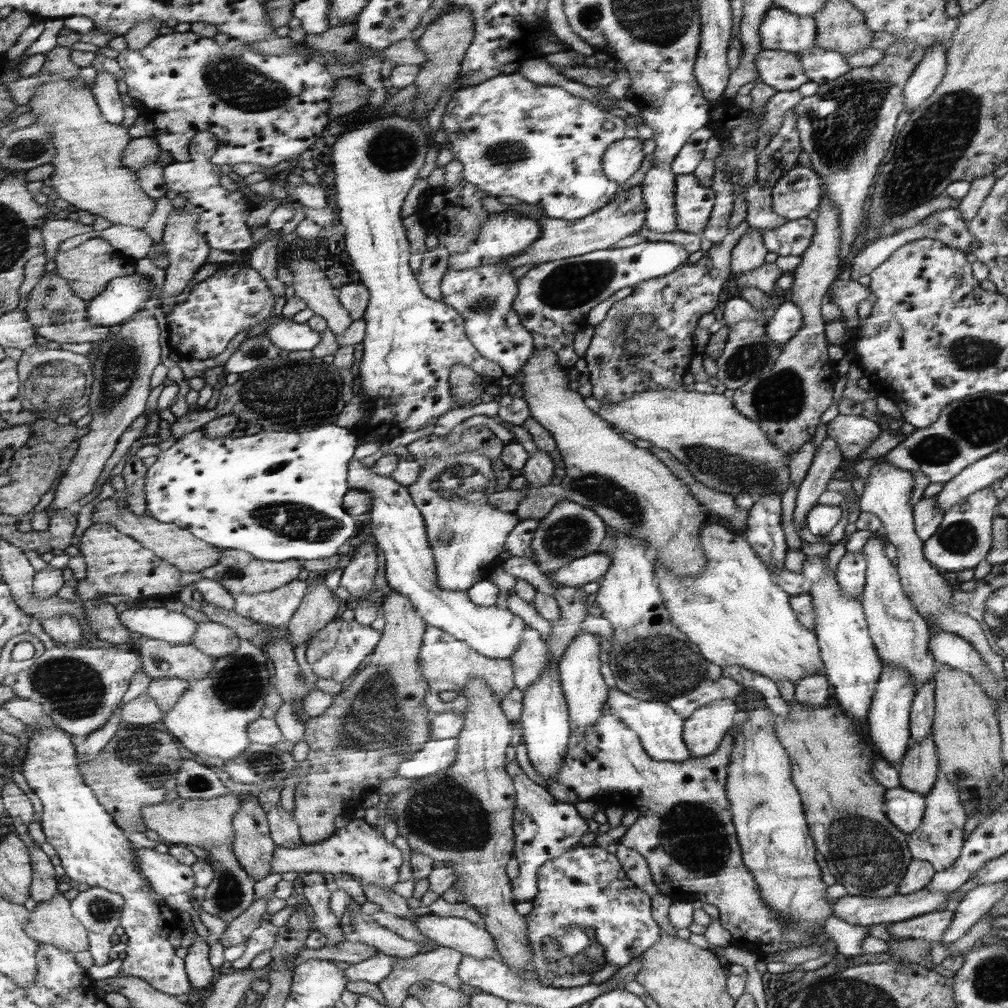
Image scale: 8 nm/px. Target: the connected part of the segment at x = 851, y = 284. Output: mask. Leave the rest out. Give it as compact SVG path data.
M846 278L836 280L830 286L828 297L830 302L834 302L838 308L843 310L844 318L847 318L856 326L859 323L857 308L860 302L864 302L870 296L871 290L860 282Z

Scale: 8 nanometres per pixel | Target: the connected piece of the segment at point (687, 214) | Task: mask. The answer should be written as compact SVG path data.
M676 174L675 188L679 231L701 238L715 208L716 193L711 187L701 185L693 174Z

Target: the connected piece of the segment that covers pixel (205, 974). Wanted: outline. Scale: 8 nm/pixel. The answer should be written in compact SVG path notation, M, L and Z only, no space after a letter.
M199 936L188 948L184 965L191 987L196 990L209 988L216 978L217 970L210 965L208 943L204 943L202 936Z

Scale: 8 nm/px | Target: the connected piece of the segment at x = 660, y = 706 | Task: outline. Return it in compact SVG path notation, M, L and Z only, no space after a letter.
M617 687L610 690L607 707L612 709L614 716L619 716L628 728L634 729L639 736L643 749L655 760L660 762L684 762L692 758L691 750L683 740L683 728L686 720L676 715L676 710L664 702L639 700L622 692Z

